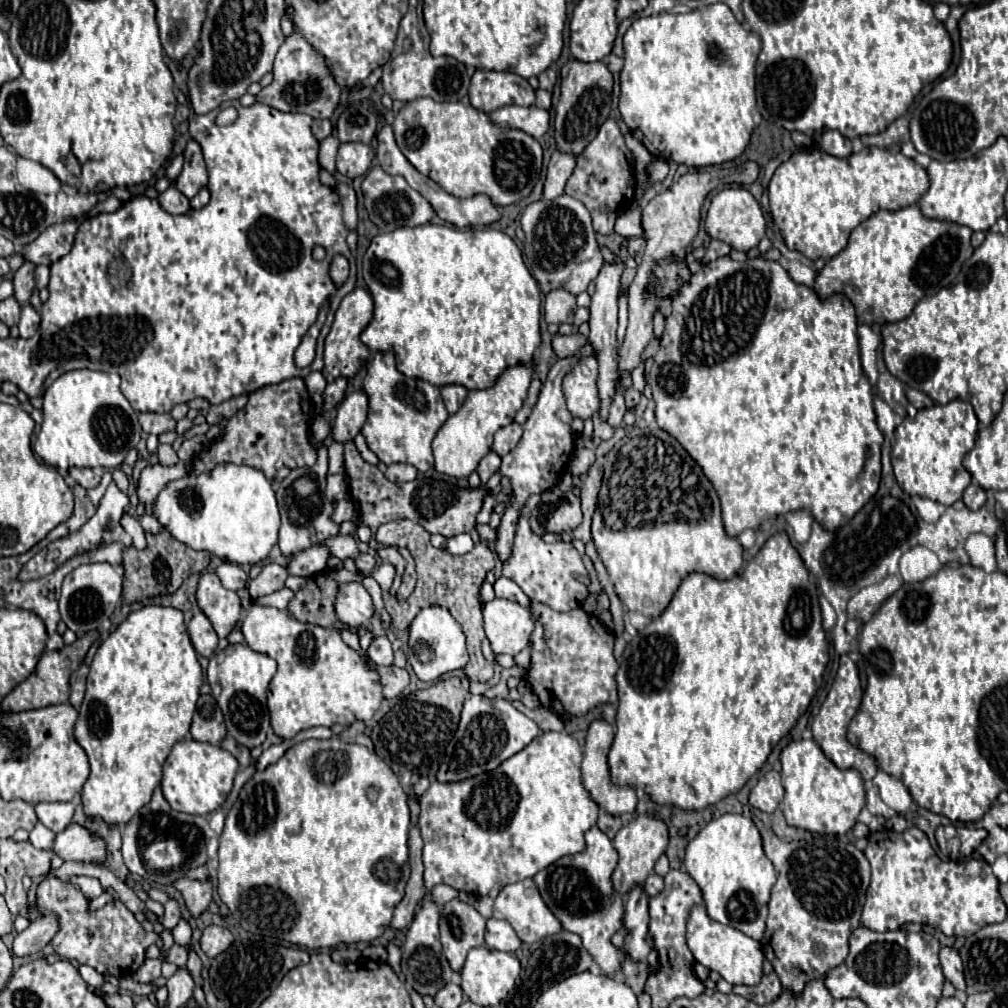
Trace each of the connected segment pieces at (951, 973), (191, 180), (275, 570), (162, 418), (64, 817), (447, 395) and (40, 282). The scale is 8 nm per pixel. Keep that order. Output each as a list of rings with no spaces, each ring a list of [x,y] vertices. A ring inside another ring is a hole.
[[[941,948],[939,952],[939,960],[941,960],[941,968],[945,978],[957,988],[957,990],[965,990],[965,978],[963,978],[963,964],[959,958],[959,952],[955,948]]]
[[[191,138],[187,142],[183,156],[185,156],[185,166],[183,166],[183,172],[179,174],[179,178],[175,180],[175,186],[187,198],[193,198],[203,186],[207,186],[207,170],[205,170],[201,146]]]
[[[265,564],[261,568],[261,574],[249,582],[249,596],[251,602],[255,602],[261,596],[273,594],[281,588],[285,588],[285,578],[287,578],[287,570],[285,566],[279,564]]]
[[[155,412],[139,414],[139,424],[143,426],[147,434],[161,434],[175,428],[175,420],[167,412],[165,414],[155,414]]]
[[[39,802],[35,804],[35,814],[39,822],[43,822],[53,832],[65,830],[65,826],[73,820],[75,804],[73,802]]]
[[[449,384],[441,388],[441,396],[443,396],[445,408],[449,410],[449,414],[455,414],[467,396],[467,388],[461,384]]]
[[[37,265],[35,269],[36,288],[46,288],[49,283],[50,270],[49,266]]]

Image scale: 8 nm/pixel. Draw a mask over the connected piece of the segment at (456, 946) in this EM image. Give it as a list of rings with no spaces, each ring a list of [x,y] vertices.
[[[453,898],[441,906],[439,930],[443,954],[449,960],[451,968],[459,972],[467,952],[483,944],[485,918],[471,904]]]

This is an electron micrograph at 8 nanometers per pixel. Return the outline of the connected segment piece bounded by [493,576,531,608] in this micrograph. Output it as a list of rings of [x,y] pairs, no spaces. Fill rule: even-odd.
[[[501,576],[501,578],[497,578],[495,580],[495,584],[493,584],[493,590],[495,590],[495,596],[497,598],[505,598],[505,600],[513,600],[513,602],[519,602],[521,606],[529,606],[529,598],[525,596],[525,592],[513,582],[513,580],[509,580],[509,578],[505,578],[505,576]]]

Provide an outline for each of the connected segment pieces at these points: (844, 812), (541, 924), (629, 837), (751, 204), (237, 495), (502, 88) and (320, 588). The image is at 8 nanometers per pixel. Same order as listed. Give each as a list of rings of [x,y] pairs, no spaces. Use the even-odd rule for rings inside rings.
[[[795,740],[781,752],[781,780],[785,798],[779,804],[789,826],[817,834],[847,834],[865,806],[865,786],[857,770],[839,770],[815,740]]]
[[[527,878],[527,880],[521,880],[521,882],[515,882],[515,884],[509,884],[505,886],[499,896],[495,898],[495,906],[493,906],[493,918],[501,918],[501,920],[507,920],[513,930],[517,932],[519,940],[525,942],[525,944],[533,944],[541,938],[547,938],[547,936],[553,936],[561,930],[561,922],[557,922],[557,918],[553,916],[553,912],[545,906],[539,890],[537,890],[537,884],[533,878]]]
[[[641,814],[641,816],[633,818],[627,826],[623,826],[617,832],[617,836],[613,838],[613,846],[619,854],[617,868],[613,870],[613,888],[623,896],[629,890],[641,886],[645,882],[645,878],[653,872],[657,858],[665,852],[667,842],[669,842],[669,832],[667,832],[665,822],[649,818],[647,814]]]
[[[725,188],[711,200],[711,206],[705,218],[705,232],[711,238],[725,242],[739,252],[747,252],[755,248],[765,236],[765,218],[751,192],[747,192],[745,188]]]
[[[219,464],[207,474],[169,482],[157,496],[155,518],[189,548],[207,550],[235,564],[257,564],[265,560],[277,544],[281,526],[271,482],[261,470],[237,464]]]
[[[477,70],[469,86],[471,104],[477,110],[493,112],[507,104],[531,106],[535,104],[535,90],[529,82],[513,72]]]
[[[327,574],[309,576],[307,586],[295,592],[295,598],[287,606],[287,612],[299,622],[331,628],[337,620],[333,608],[337,586],[339,584]]]

